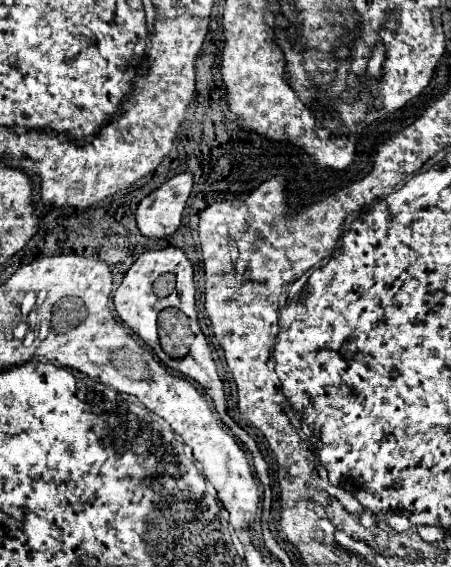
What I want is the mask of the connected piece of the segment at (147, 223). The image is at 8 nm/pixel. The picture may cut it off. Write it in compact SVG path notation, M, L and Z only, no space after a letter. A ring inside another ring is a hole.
M182 172L172 180L166 180L158 190L150 192L136 210L138 230L148 238L174 234L182 224L182 212L192 188L194 174Z

